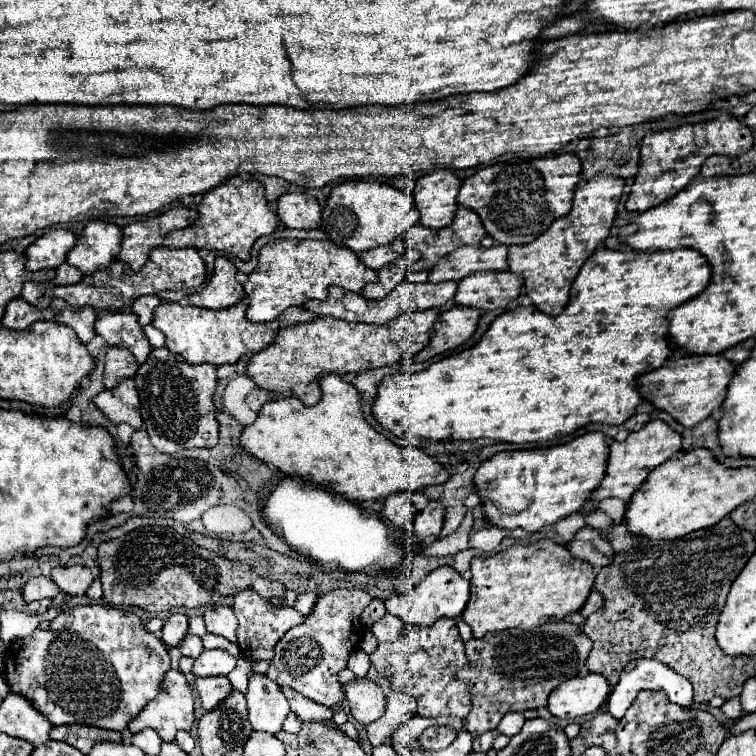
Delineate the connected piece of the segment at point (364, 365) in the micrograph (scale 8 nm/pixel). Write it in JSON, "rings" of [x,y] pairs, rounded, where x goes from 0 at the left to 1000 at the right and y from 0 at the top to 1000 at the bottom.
{"rings":[[[563,409],[563,411],[542,411],[511,430],[487,430],[487,427],[460,427],[444,419],[421,419],[410,427],[397,427],[389,433],[378,433],[370,438],[370,443],[362,448],[362,454],[344,467],[339,467],[328,480],[328,499],[339,504],[341,512],[354,515],[365,522],[384,522],[402,530],[402,536],[415,536],[423,528],[423,512],[421,501],[431,493],[476,493],[489,485],[505,485],[505,483],[521,483],[534,471],[548,471],[558,464],[571,446],[574,427],[579,422],[579,409]]]}

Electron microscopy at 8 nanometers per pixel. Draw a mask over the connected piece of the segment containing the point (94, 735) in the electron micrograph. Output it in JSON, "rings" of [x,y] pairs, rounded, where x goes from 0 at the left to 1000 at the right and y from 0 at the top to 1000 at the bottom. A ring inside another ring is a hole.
{"rings":[[[79,959],[66,964],[66,978],[85,980],[101,991],[106,991],[111,999],[119,996],[119,991],[132,980],[161,980],[159,970],[130,964],[130,962],[111,962],[111,959]]]}

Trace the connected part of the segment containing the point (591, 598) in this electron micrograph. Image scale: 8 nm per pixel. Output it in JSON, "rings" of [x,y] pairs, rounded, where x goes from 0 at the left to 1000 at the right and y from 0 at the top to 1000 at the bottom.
{"rings":[[[783,779],[783,784],[780,784],[780,787],[778,787],[778,792],[775,792],[775,800],[772,800],[772,803],[770,803],[765,811],[767,811],[767,813],[775,819],[775,816],[780,816],[780,813],[783,813],[788,806],[794,806],[794,803],[796,803],[796,798],[799,798],[799,795],[796,795],[794,784]]]}

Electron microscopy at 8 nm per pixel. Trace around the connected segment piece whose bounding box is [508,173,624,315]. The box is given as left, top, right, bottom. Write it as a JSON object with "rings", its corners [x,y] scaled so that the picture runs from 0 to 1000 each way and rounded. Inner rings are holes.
{"rings":[[[799,229],[786,231],[778,242],[767,245],[759,253],[757,276],[751,284],[735,290],[725,300],[725,306],[720,306],[709,319],[688,327],[672,327],[675,358],[688,361],[693,366],[696,390],[706,398],[706,403],[714,411],[725,417],[738,417],[741,411],[746,411],[754,393],[754,380],[767,353],[807,311],[823,250],[823,234],[810,234]]]}

